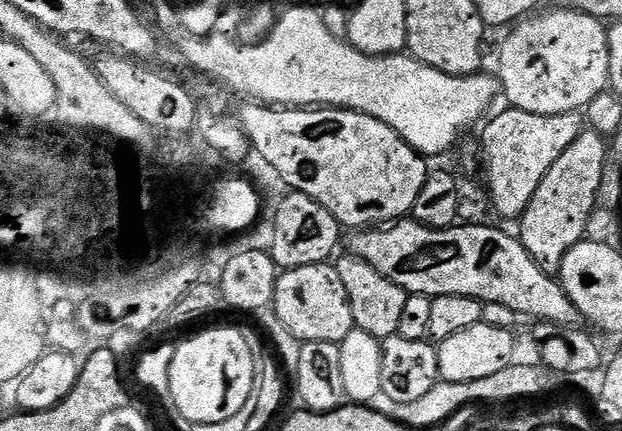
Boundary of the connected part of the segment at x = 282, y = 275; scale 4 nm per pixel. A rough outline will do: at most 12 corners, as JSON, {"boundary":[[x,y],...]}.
{"boundary":[[331,263],[281,271],[270,308],[301,342],[354,327]]}

